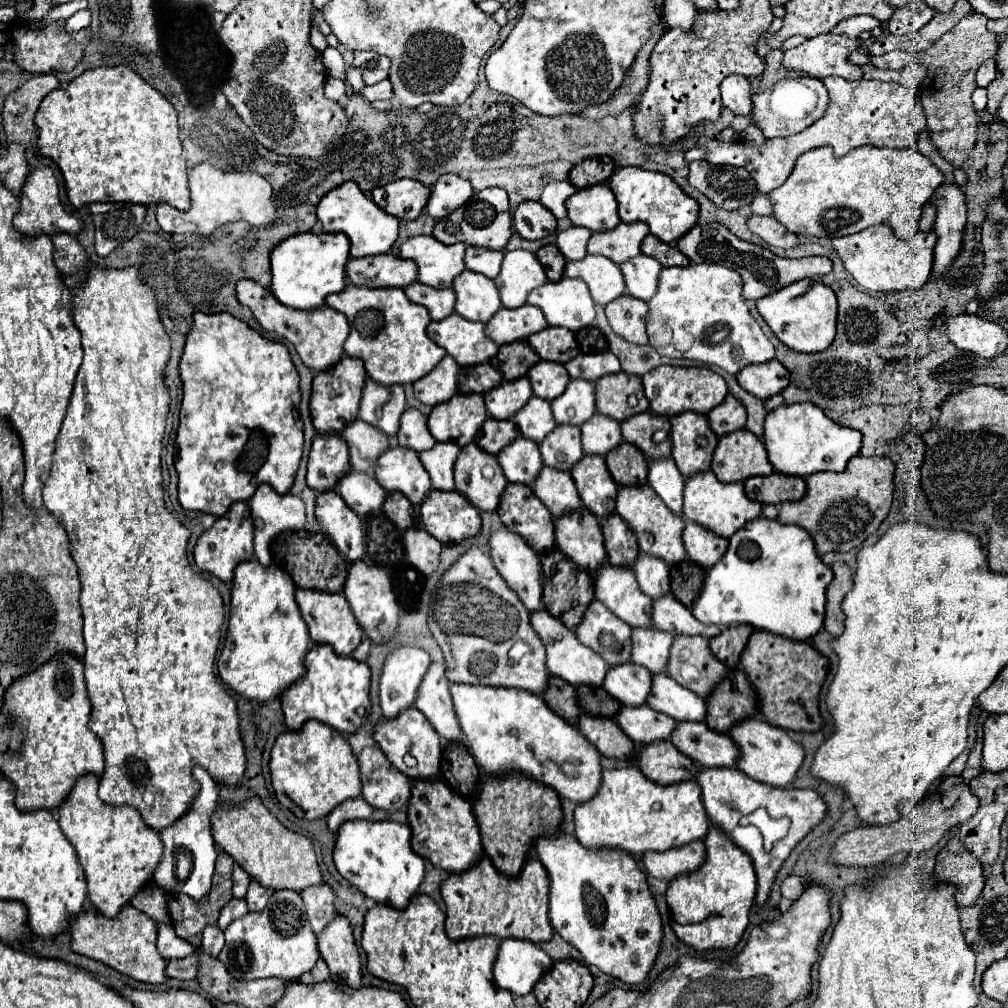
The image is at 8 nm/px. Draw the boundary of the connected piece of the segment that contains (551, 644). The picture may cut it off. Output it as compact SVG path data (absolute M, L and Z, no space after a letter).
M544 609L538 611L538 613L534 613L530 617L530 623L532 623L534 631L538 633L538 637L542 639L542 643L546 647L546 665L548 665L550 675L564 679L572 687L580 687L580 685L600 687L604 683L604 677L608 673L608 665L590 647L584 647L578 641L578 637L576 637L574 631L566 629L558 619L552 619L552 615L548 615Z

